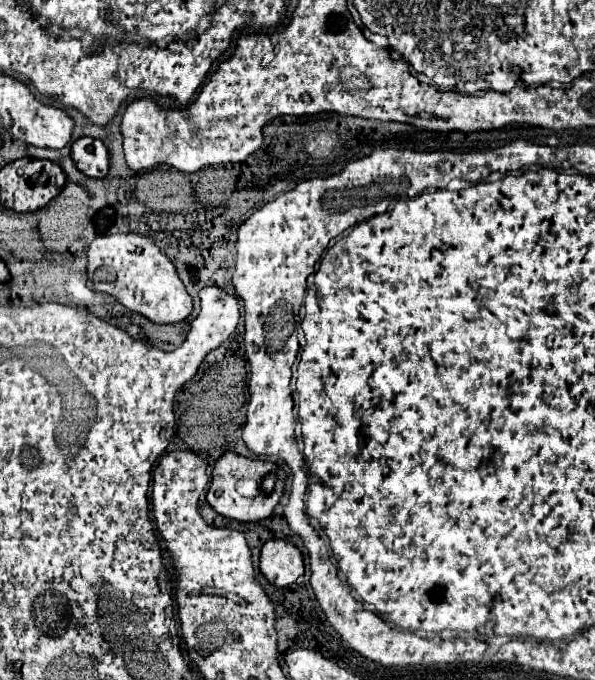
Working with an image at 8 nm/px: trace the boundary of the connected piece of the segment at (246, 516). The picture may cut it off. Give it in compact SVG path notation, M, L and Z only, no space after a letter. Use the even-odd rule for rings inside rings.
M224 453L214 469L212 469L212 483L210 483L210 489L208 489L208 495L206 495L206 501L212 505L212 509L224 517L230 517L230 519L236 519L236 521L262 521L266 517L272 515L274 507L278 505L278 499L284 491L284 477L282 477L282 471L278 469L276 463L272 461L264 461L264 459L250 459L250 457L242 457L238 453ZM268 473L276 473L280 477L274 493L270 493L268 497L260 491L260 481L264 475Z

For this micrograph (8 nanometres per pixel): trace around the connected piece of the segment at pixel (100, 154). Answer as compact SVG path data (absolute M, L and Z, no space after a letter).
M82 137L72 143L72 159L88 177L106 177L110 167L110 153L106 145L92 137Z

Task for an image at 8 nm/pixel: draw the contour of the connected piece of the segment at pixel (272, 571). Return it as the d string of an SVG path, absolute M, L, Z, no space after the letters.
M270 539L262 547L260 571L272 585L288 587L304 573L302 553L290 541Z

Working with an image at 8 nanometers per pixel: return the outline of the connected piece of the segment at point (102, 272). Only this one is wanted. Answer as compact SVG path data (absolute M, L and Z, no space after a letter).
M126 233L96 237L88 249L88 287L114 295L124 307L154 323L178 323L192 313L192 297L186 293L176 267L154 239Z

